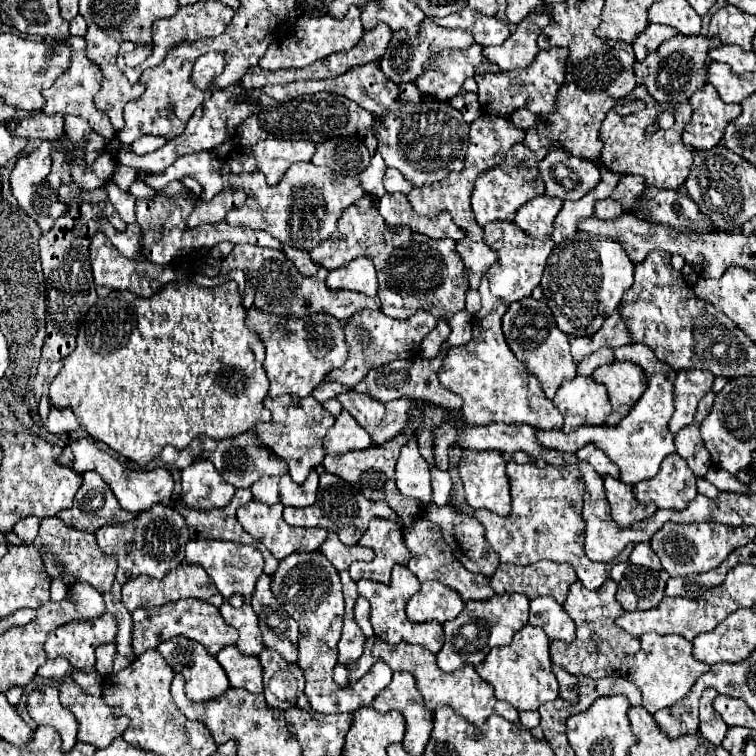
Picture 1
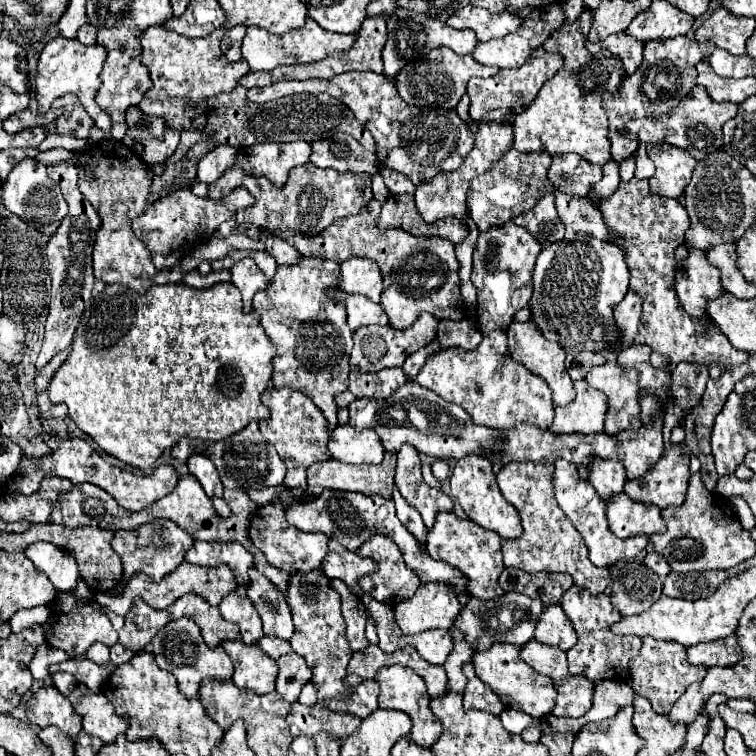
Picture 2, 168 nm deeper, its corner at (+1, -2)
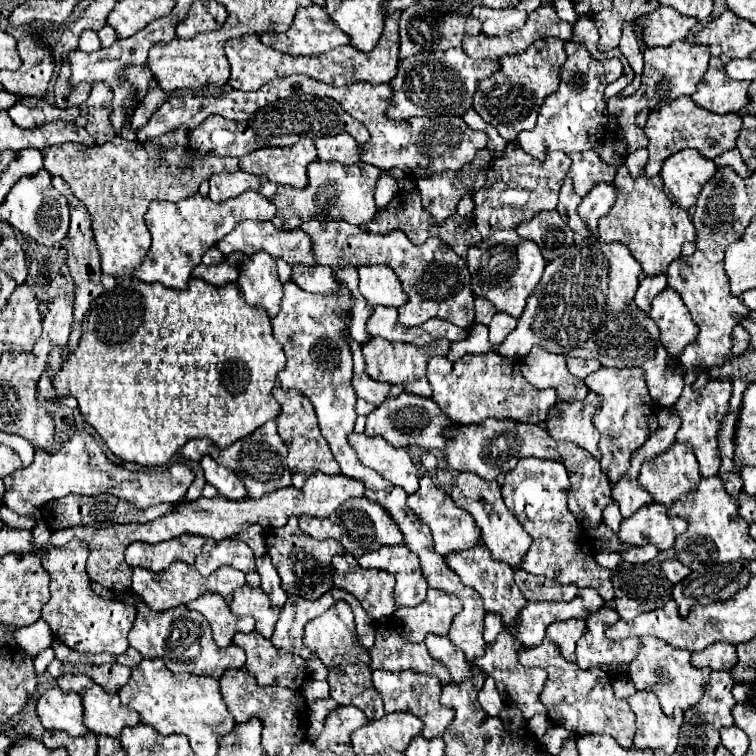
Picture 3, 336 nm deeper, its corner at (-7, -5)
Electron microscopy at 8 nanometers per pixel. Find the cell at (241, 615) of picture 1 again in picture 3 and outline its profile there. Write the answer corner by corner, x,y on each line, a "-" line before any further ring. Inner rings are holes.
244,584
234,592
234,598
230,602
230,610
236,616
252,616
256,620
256,630
262,632
264,638
270,638
280,614
280,608
260,592
258,586

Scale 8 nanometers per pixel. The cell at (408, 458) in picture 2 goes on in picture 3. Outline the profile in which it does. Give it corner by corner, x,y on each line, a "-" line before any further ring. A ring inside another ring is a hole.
424,476
420,478
420,488
418,492
414,492
412,496
408,496
408,508
412,508
412,512
426,524
430,526
432,530
432,536
434,536
434,550
440,554
440,556
448,556
452,552
462,552
462,550
468,550
468,548
476,548
482,544
482,536
480,536
480,528
476,526
474,518
458,508
452,498
440,490
430,476

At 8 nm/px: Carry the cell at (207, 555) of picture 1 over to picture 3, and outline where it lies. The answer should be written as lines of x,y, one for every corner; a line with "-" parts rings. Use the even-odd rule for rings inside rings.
228,538
228,540
206,540
202,554
196,558
196,570
202,576
210,576
214,570
218,570
220,566
234,566
238,570
242,570
244,574
254,572
256,564
254,564
254,554
248,548
248,544

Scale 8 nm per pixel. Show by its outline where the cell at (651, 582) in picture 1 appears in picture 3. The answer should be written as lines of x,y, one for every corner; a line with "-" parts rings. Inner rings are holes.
622,560
618,568
612,572
612,582
614,582
614,610
620,614
622,620
632,620
642,612
660,608
672,598
672,584
664,580
664,572
660,572
658,562
628,564

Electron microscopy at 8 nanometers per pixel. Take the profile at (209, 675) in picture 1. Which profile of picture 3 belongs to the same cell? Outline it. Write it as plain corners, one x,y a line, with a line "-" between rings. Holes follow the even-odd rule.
139,598
136,604
137,614
134,626
130,628
128,642
132,648
136,648
144,658
162,658
166,662
166,668
174,674
188,672
196,676
212,676
220,678
224,670
228,668
242,668
244,666
244,650
236,644
228,648
218,648
208,620
200,612
192,612
186,606
176,606
164,612
150,610
144,601

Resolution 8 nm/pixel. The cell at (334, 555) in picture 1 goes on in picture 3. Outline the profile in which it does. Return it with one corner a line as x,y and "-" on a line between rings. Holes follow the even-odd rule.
350,554
334,556
334,586
342,588
358,598
362,608
376,620
382,622
396,612
392,588
394,576
384,570
364,570
358,560

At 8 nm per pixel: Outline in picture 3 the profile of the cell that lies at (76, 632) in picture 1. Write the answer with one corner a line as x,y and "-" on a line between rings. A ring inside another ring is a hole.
38,520
32,528
32,540
38,548
44,548
46,556
40,558
42,568
50,574
52,598
42,610
42,618
48,622
54,638
62,640
76,652
110,652
124,654
128,650
128,630
134,624
136,608
124,604
122,600
106,600
92,592
90,578
84,572
88,560
88,544
84,540
70,540
64,546
50,544
50,528
44,520

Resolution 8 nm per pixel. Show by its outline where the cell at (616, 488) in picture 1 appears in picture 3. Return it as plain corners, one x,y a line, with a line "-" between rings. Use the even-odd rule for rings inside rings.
650,504
640,508
640,512
634,512
630,518
622,522
618,538
624,544
632,546
654,544
658,550
668,550
674,546
676,536
684,533
687,526
684,519
670,517
666,512
666,506

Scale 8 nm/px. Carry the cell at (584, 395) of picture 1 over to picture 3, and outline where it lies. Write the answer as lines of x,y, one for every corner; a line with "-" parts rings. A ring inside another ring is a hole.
588,392
584,400
564,402
560,404
554,414
546,420
546,430
554,440
568,440
584,450
588,450
594,458
600,458
598,438
592,424
592,416
600,406
600,396

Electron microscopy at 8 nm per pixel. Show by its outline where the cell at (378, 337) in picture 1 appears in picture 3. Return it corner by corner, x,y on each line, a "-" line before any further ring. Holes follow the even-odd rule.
372,338
368,344
362,346
362,354
364,354
364,362
366,362
364,372
368,376
372,376
372,380
376,380
376,382
386,382
392,386
400,384
404,388
404,392
408,392
408,394
430,398
432,390
430,390
430,384
426,378
426,364
428,364
430,356
446,356
448,348
450,348
448,340
434,340
432,344
426,344
426,346
414,346
414,344
390,344
388,340

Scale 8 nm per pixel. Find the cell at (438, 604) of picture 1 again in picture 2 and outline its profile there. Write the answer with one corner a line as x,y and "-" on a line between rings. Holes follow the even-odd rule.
424,583
408,601
394,607
396,623
406,635
422,633
426,629
450,629
462,605
452,589
444,583

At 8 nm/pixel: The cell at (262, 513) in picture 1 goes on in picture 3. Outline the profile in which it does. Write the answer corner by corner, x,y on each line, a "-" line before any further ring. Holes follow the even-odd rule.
292,516
288,518
288,524
282,528
270,528
266,532
266,546
268,554
272,556
272,564
276,566
280,578
282,578
282,588
288,594
296,594
308,600
320,598
324,592
334,588
332,584
332,572
330,572
330,560
336,554
346,554
344,546
336,540
314,540
308,534
304,534
298,528
298,518

